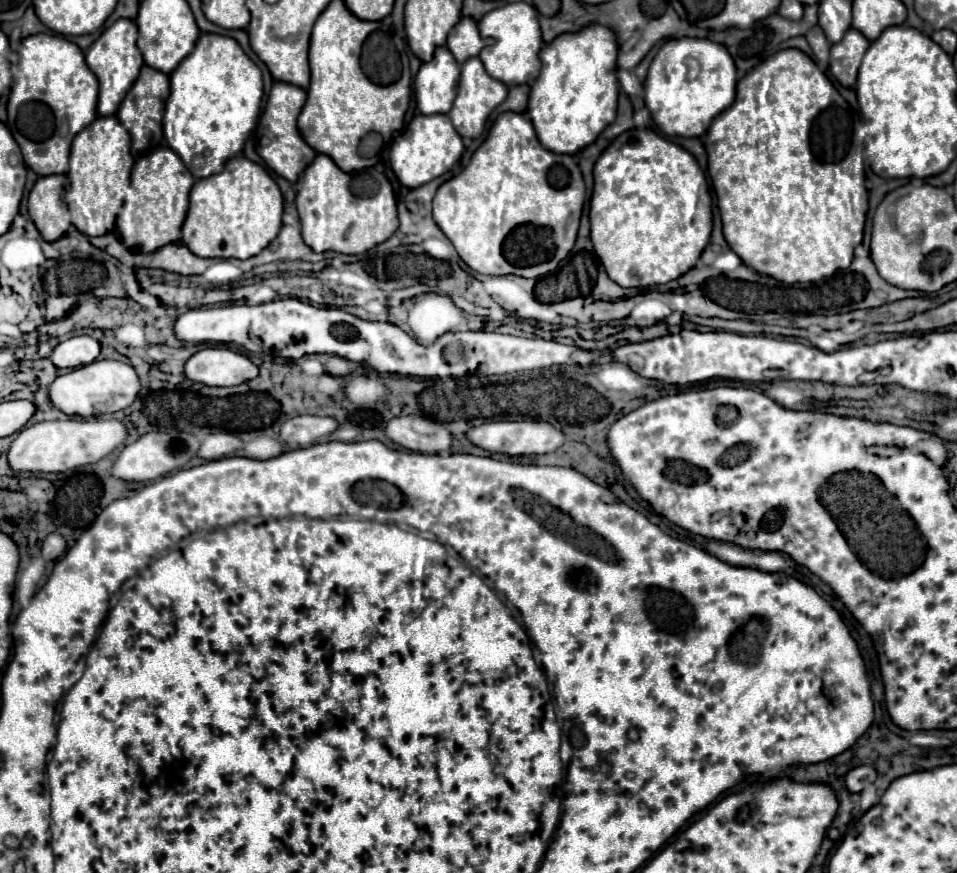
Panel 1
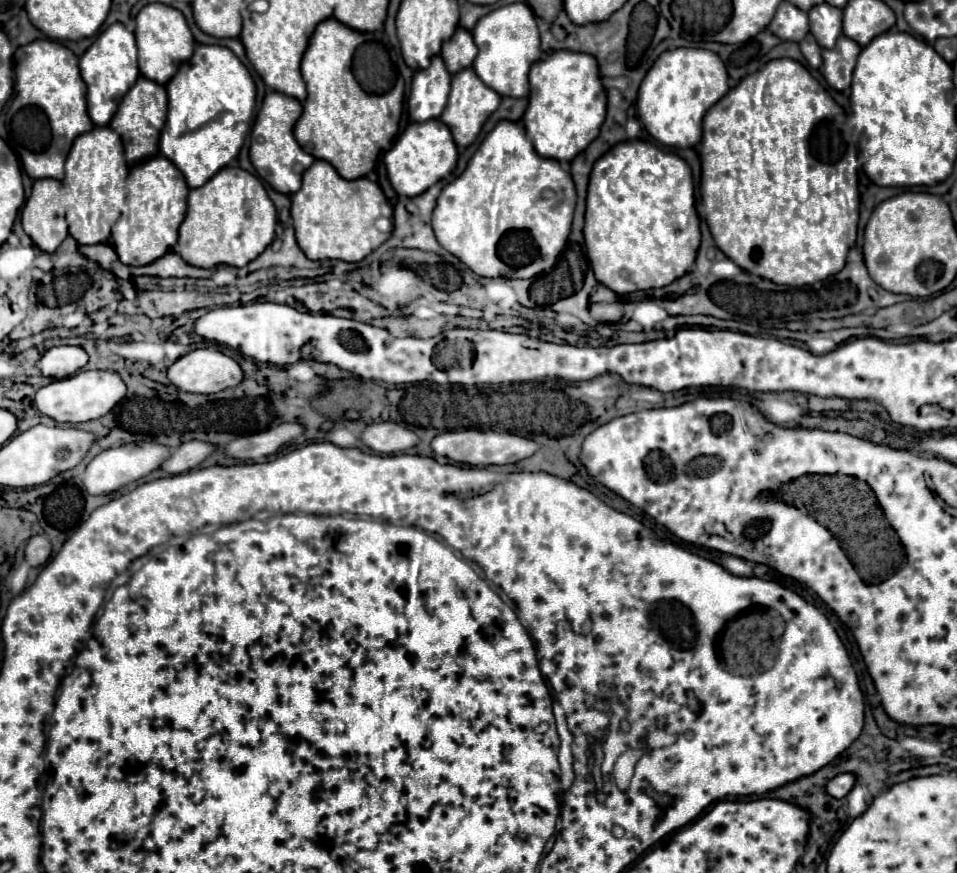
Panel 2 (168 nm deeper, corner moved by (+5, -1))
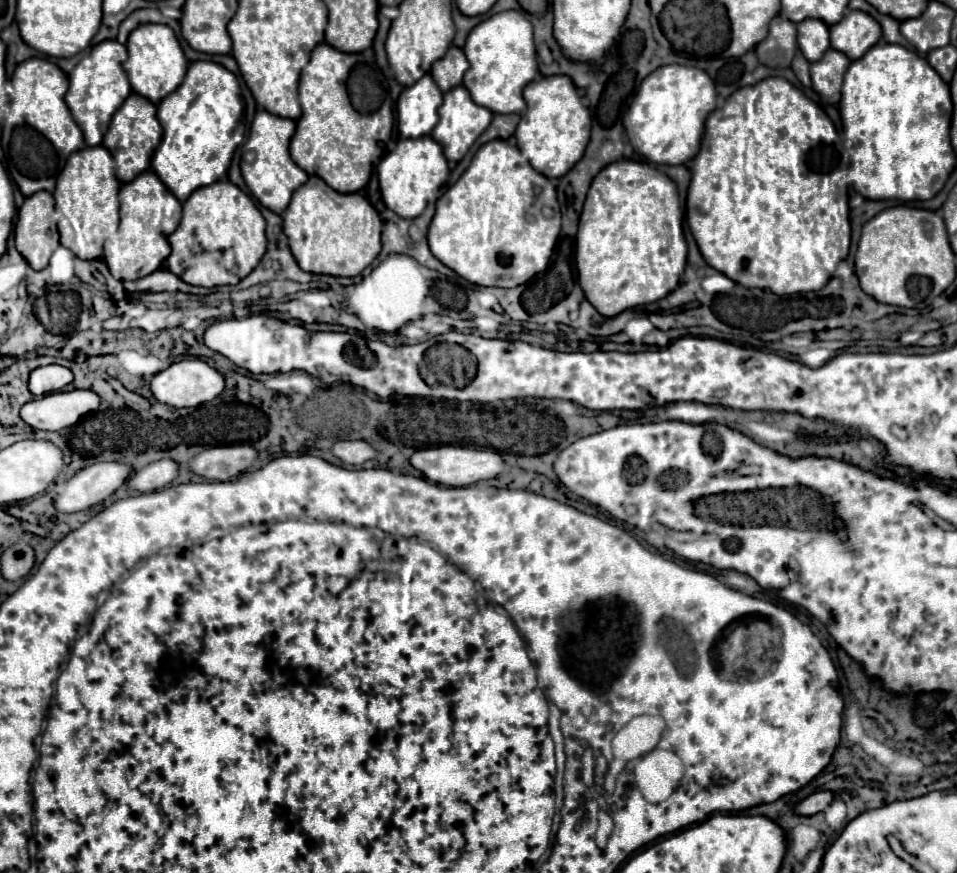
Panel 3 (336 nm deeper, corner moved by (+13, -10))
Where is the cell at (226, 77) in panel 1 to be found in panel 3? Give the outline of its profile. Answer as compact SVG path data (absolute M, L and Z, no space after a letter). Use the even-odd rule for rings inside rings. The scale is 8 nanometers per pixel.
M193 62L181 86L157 104L157 118L163 126L163 138L153 154L151 168L161 178L161 182L165 182L165 186L169 186L173 194L177 194L179 202L185 202L197 188L209 186L227 176L231 156L245 136L245 124L241 116L243 104L239 96L239 82L235 74L215 62Z

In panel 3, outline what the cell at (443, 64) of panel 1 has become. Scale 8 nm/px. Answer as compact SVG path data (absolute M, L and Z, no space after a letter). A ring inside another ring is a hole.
M429 74L413 86L403 88L397 100L397 128L405 138L429 136L437 124L437 108L441 106L441 90Z

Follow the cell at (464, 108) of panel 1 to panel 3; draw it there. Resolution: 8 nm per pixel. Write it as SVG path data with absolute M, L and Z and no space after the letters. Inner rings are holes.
M457 86L455 90L445 92L443 104L439 108L439 124L435 126L431 136L437 138L437 142L441 142L441 148L445 150L445 158L449 162L459 162L467 154L471 144L479 138L479 134L491 124L491 118L493 118L493 114L487 108L477 106L471 100L471 96L465 90L465 86Z

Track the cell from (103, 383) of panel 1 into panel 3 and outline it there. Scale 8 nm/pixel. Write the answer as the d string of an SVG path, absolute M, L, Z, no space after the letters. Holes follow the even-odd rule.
M73 390L73 392L55 392L45 398L27 402L19 416L25 424L35 430L63 430L79 422L87 412L97 410L99 396L91 390Z

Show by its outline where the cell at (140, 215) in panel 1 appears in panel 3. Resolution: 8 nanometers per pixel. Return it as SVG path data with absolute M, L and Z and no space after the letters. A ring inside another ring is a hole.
M147 170L139 174L133 182L121 186L121 224L115 236L107 238L107 242L121 242L121 246L105 246L103 260L107 262L111 274L117 280L139 280L149 276L157 268L161 268L171 254L169 234L177 228L181 220L181 202L167 190L167 186Z

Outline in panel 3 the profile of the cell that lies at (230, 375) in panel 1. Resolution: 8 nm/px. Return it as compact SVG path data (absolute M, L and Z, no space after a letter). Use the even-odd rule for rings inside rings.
M199 358L175 362L167 370L155 374L151 380L153 396L161 404L167 404L173 408L189 408L189 406L199 406L203 402L211 402L213 398L217 398L223 392L223 388L225 388L223 376L213 366L209 366L207 362L203 362Z

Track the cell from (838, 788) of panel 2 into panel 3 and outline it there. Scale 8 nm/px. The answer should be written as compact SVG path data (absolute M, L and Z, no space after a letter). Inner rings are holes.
M815 792L811 796L807 796L805 800L801 800L797 806L795 806L795 814L799 816L811 816L811 814L817 814L817 812L823 812L825 806L833 800L833 794L831 792Z

